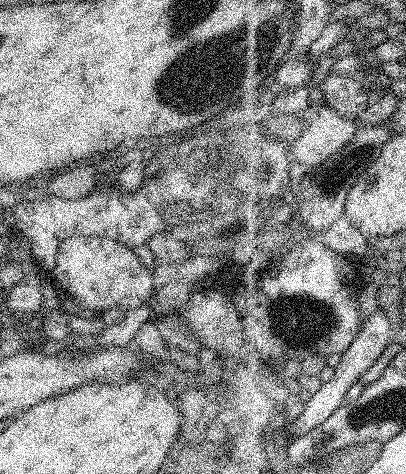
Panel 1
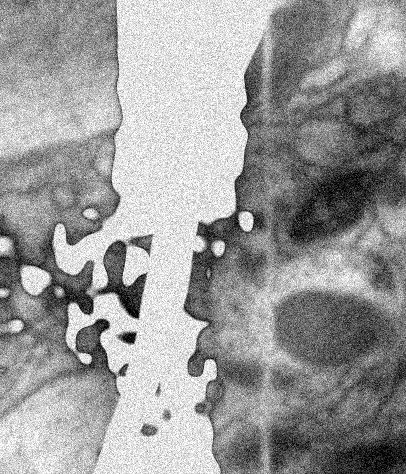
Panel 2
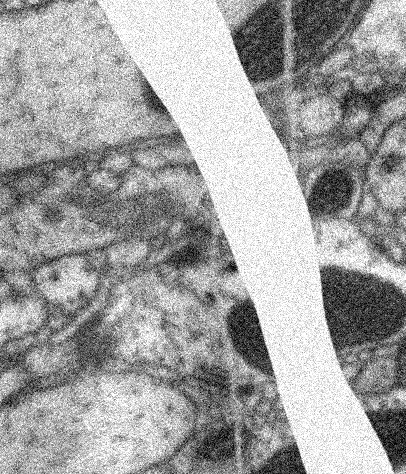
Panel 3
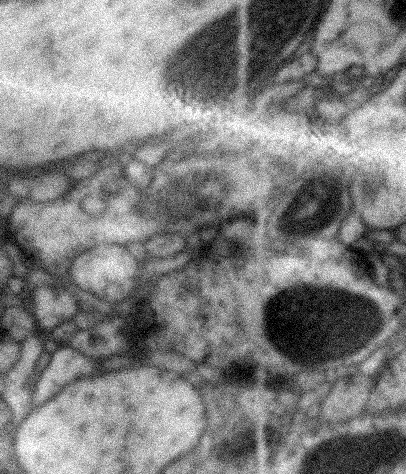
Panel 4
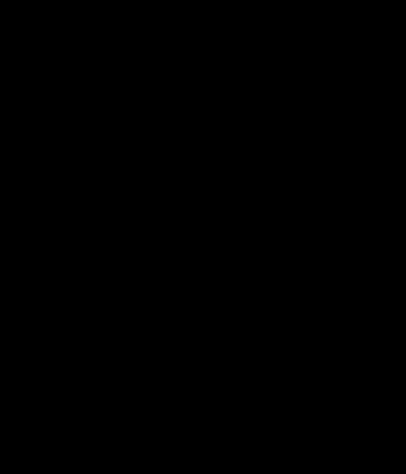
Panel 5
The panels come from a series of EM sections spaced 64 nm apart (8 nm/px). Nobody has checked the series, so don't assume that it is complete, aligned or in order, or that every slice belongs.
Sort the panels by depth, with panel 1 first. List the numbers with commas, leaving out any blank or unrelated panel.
1, 2, 4, 3

